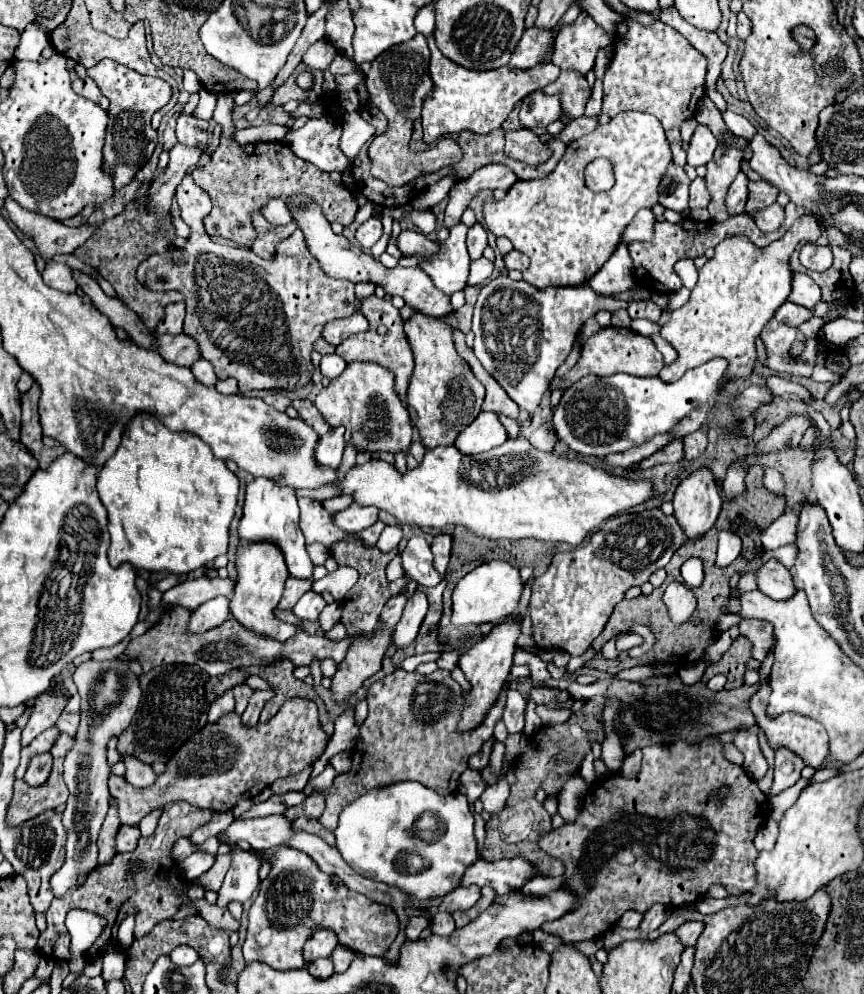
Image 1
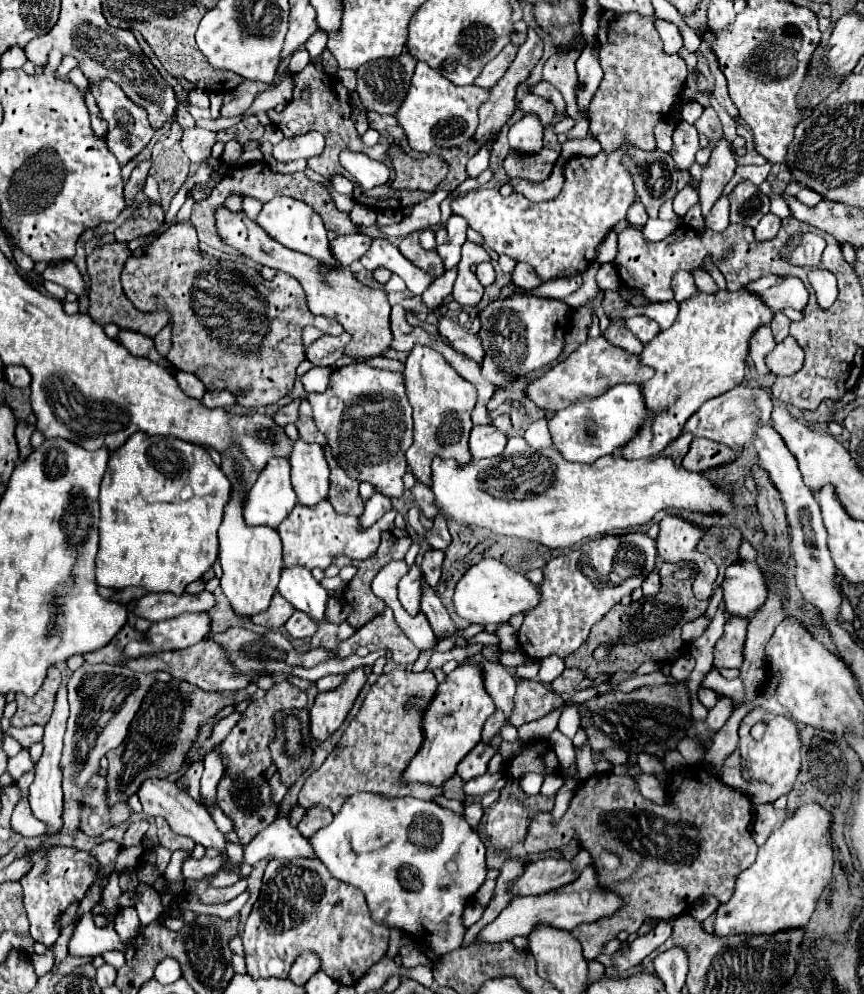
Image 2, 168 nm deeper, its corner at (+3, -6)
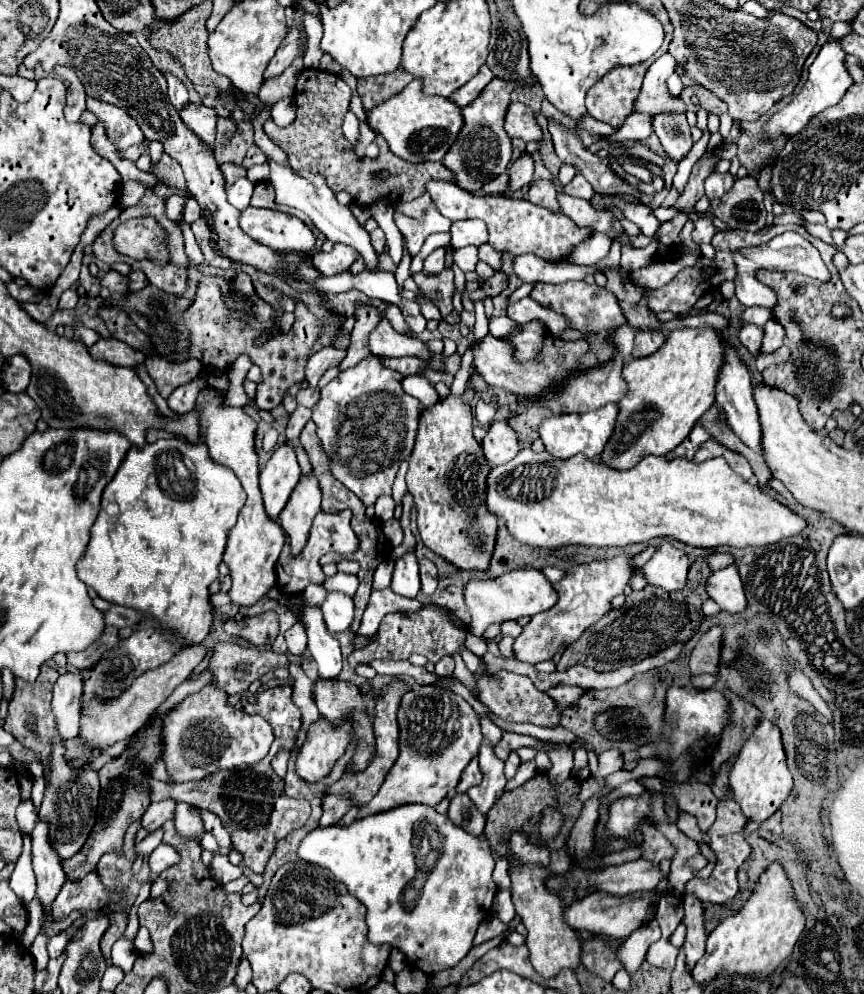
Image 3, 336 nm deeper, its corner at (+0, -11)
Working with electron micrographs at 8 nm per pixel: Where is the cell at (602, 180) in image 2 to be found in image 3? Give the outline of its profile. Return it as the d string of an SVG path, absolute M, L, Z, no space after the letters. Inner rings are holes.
M430 181L426 189L436 209L450 221L458 221L466 217L482 219L488 227L488 243L496 251L504 251L512 255L532 253L546 261L562 261L570 255L574 247L578 247L582 241L586 241L592 235L590 227L578 227L562 211L548 211L546 207L536 207L526 199L510 199L504 195L496 195L496 197L474 195L446 181Z

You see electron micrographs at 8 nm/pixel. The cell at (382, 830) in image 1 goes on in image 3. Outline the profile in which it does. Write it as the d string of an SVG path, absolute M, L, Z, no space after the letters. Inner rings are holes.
M408 803L370 817L354 819L350 825L336 823L324 829L318 827L302 839L298 857L332 871L334 877L348 887L350 895L368 907L366 925L370 943L398 947L408 961L424 973L438 973L458 965L458 961L470 951L480 921L490 915L492 899L498 891L492 881L494 857L486 841L468 835L468 831L456 827L448 815L440 815L434 807L420 803Z

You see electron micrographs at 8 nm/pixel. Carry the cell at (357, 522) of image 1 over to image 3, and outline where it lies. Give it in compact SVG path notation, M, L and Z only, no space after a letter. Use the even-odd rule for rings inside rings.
M378 497L376 501L376 519L388 521L394 515L394 501L392 497Z

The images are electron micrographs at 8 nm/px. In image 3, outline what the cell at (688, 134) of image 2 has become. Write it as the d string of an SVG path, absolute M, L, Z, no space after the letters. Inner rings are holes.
M664 113L664 115L656 115L652 119L654 125L654 133L658 135L664 153L672 159L672 161L682 161L694 141L690 135L690 125L686 121L686 115L674 115L674 113Z

